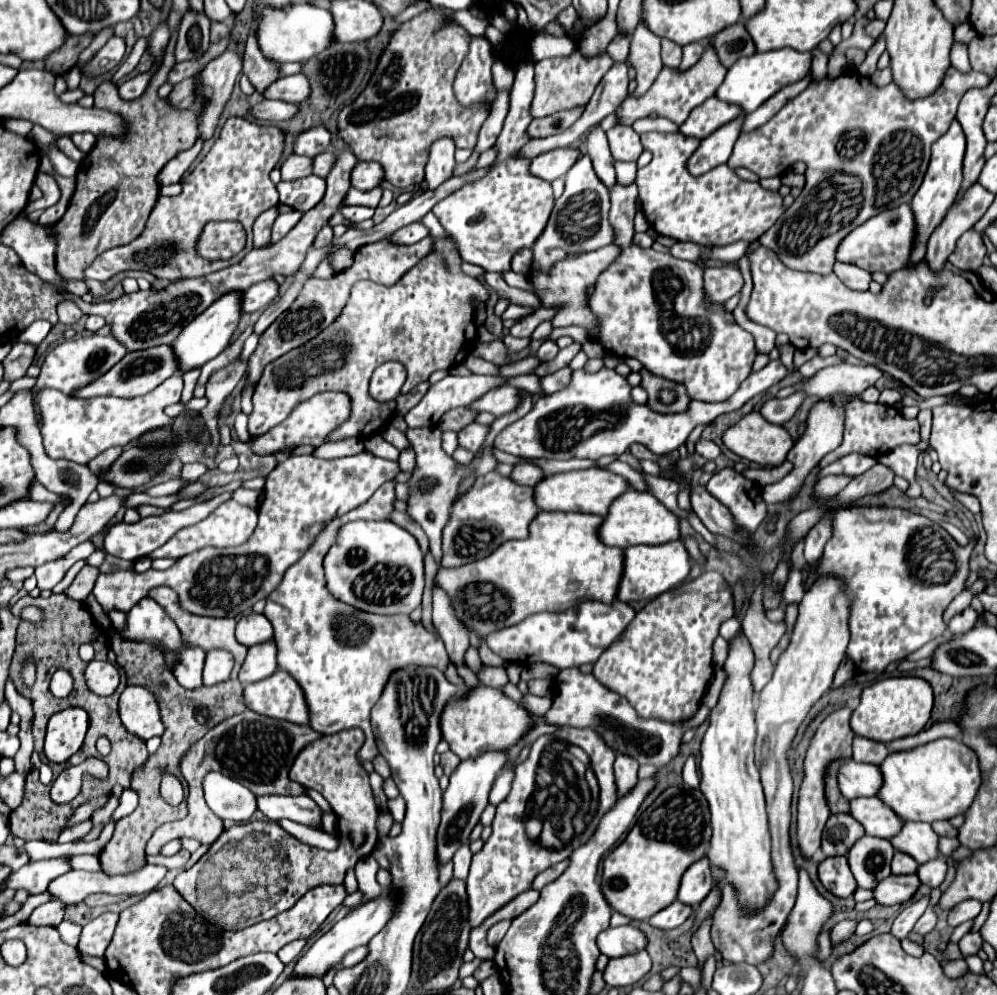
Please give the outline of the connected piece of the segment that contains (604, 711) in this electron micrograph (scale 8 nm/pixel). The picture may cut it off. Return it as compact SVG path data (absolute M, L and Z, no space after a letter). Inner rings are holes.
M567 668L559 670L559 674L553 680L557 694L553 694L551 710L543 716L547 724L553 726L573 726L573 728L591 728L595 730L615 752L619 754L631 754L637 758L639 766L653 764L653 766L667 766L677 754L679 754L679 736L691 728L699 726L707 716L709 708L701 706L695 718L691 718L685 724L669 724L659 720L645 720L639 718L633 710L633 706L619 694L605 688L593 674L583 674L579 668Z

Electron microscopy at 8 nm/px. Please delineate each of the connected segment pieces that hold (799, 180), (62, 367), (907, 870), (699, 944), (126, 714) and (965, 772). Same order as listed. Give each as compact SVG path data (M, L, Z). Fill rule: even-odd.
M785 172L783 176L781 176L781 180L783 180L783 184L785 186L789 186L789 188L803 188L805 186L805 176L799 176L799 174L795 174L795 172Z
M75 336L71 340L65 340L57 344L53 350L49 350L33 392L39 394L39 388L55 388L67 396L73 396L75 390L81 390L95 378L107 374L107 370L111 370L111 366L115 366L125 354L127 350L113 336L91 336L91 338Z
M895 852L893 862L891 862L891 870L893 874L915 874L915 870L919 868L919 864L915 862L915 858L903 854L903 852Z
M715 910L709 914L705 922L701 924L691 938L693 951L698 959L698 969L702 969L707 957L714 955L716 952L710 937L711 922L714 913Z
M127 686L123 690L119 700L119 714L125 728L143 740L161 736L164 732L158 702L145 686Z
M939 738L909 752L893 752L881 764L881 772L883 788L879 790L879 798L903 820L929 824L965 814L981 786L977 754L967 744L953 738Z

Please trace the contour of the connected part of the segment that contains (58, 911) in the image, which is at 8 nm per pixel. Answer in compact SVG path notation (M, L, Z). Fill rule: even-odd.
M51 901L33 910L29 916L29 924L33 926L59 926L63 921L65 914L65 905L60 901Z

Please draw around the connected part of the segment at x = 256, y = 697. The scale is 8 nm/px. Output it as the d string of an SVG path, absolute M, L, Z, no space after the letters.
M283 670L273 676L245 686L245 704L249 710L295 724L309 722L307 700L295 678Z

